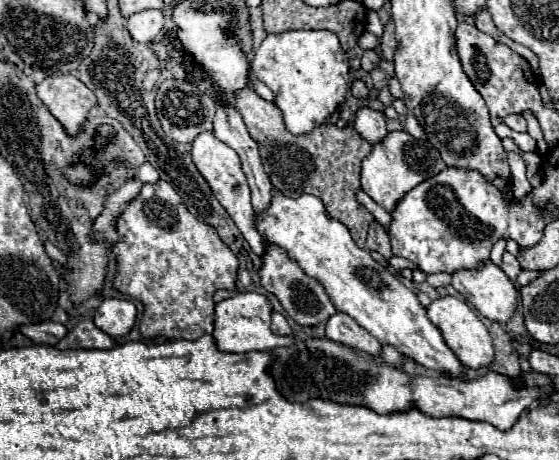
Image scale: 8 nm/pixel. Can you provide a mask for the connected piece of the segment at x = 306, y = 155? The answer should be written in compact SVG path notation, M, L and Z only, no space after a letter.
M253 88L237 90L233 104L241 112L249 134L259 144L259 154L273 186L281 188L285 196L313 194L321 198L327 212L335 220L341 220L351 230L353 240L365 248L367 228L375 218L355 200L355 192L359 190L361 160L371 152L371 144L361 138L353 126L337 128L335 124L321 124L309 134L293 136L287 132L279 108L273 102L263 100Z

